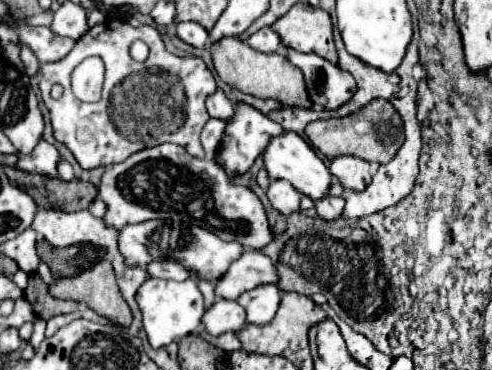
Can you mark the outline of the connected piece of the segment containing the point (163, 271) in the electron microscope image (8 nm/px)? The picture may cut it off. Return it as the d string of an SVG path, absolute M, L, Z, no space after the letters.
M159 260L159 262L151 262L145 266L147 274L153 278L173 278L173 280L185 280L189 276L195 276L191 272L187 272L179 262L175 260Z

